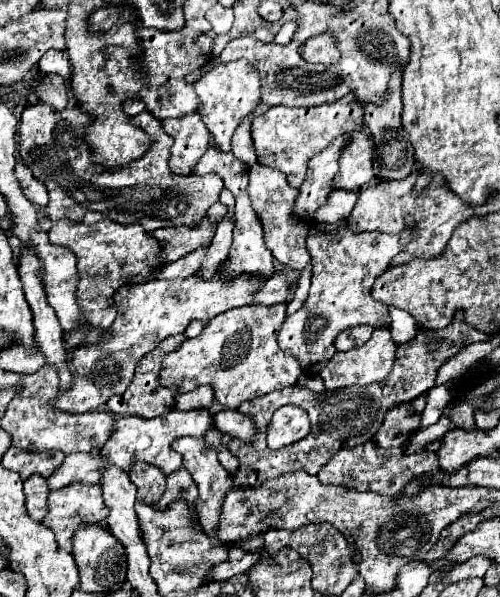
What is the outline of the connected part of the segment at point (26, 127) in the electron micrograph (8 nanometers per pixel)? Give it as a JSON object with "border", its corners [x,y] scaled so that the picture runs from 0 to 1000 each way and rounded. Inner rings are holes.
{"border":[[[72,173],[52,179],[40,196],[40,263],[64,283],[64,293],[96,317],[100,340],[92,343],[92,360],[100,370],[140,367],[184,377],[204,367],[220,367],[244,377],[276,374],[292,387],[364,377],[392,380],[412,363],[412,353],[440,333],[444,300],[436,293],[348,293],[336,283],[344,229],[324,219],[324,203],[304,196],[300,186],[284,186],[264,196],[264,206],[300,226],[308,246],[292,253],[284,266],[236,286],[208,286],[200,276],[180,270],[180,250],[164,226],[168,213],[180,206],[180,193],[148,176],[136,176],[124,189],[112,189],[104,179]]]}

